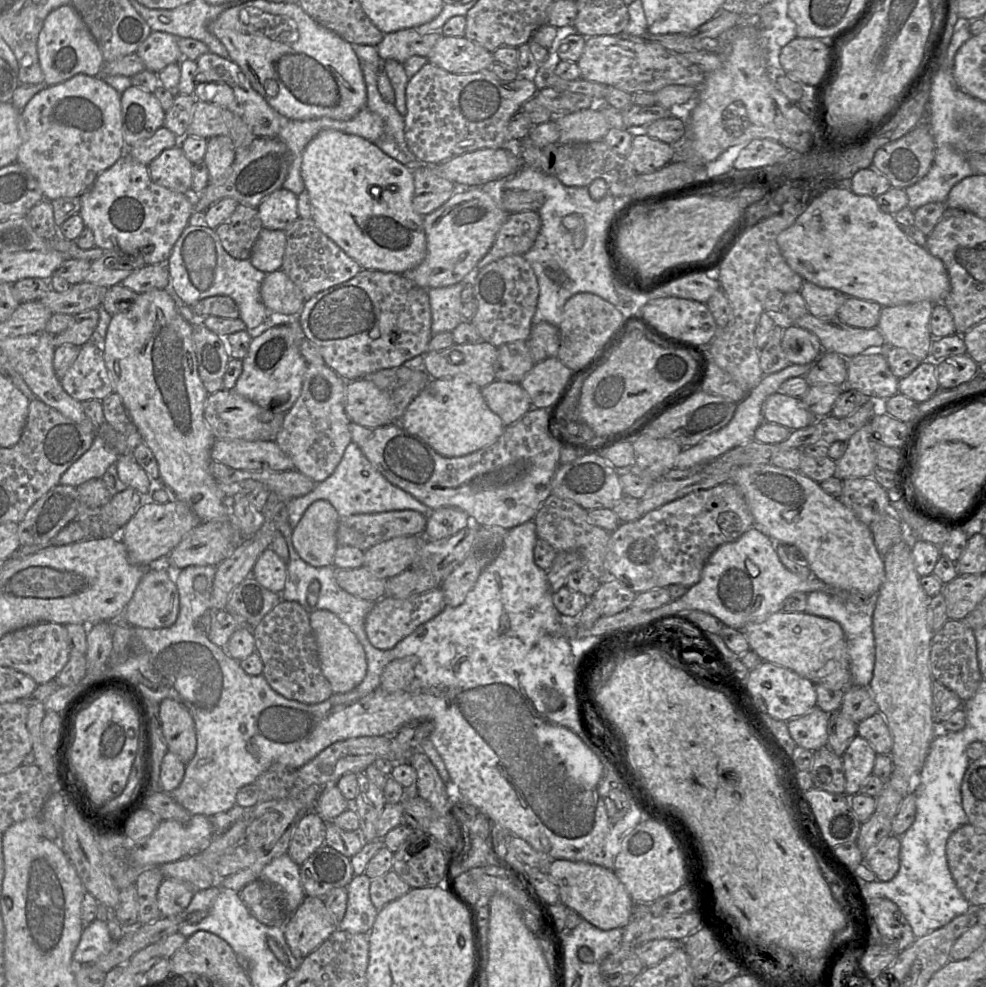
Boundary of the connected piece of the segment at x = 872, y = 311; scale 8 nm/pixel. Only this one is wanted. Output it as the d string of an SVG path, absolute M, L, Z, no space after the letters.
M847 297L837 312L837 317L845 324L872 329L877 328L882 306L876 302Z

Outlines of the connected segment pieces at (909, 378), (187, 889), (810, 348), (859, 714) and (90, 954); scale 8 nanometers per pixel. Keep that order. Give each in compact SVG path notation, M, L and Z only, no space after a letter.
M932 359L922 361L916 369L898 381L898 393L916 403L929 400L939 389L936 362Z
M165 878L157 893L158 908L161 917L169 917L182 913L187 909L196 890L183 881Z
M796 325L784 329L781 346L791 364L815 362L823 353L819 338Z
M850 686L845 690L839 710L855 723L860 723L877 713L879 708L868 687Z
M96 919L83 929L73 953L73 961L76 965L94 964L97 959L106 955L114 944L107 923Z

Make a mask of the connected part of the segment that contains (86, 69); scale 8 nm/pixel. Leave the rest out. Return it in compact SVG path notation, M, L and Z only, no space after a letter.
M71 4L53 10L46 17L38 37L37 52L46 86L65 82L77 74L100 76L104 65L95 38Z

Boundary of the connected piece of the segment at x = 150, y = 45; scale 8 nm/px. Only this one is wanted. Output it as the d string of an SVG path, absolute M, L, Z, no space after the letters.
M151 31L136 54L143 60L146 69L158 74L169 64L179 63L183 58L177 38L170 33Z

